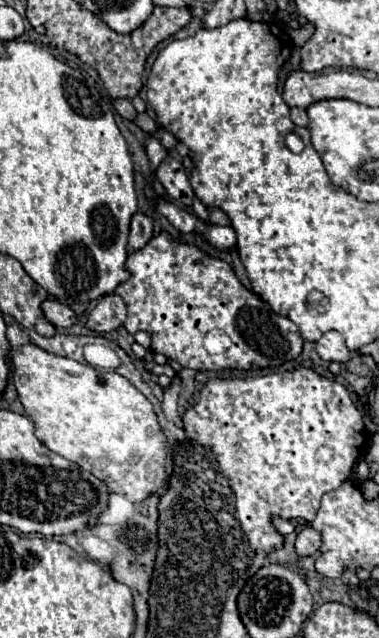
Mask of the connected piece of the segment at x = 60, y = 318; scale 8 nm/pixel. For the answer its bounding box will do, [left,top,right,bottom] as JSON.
[43,300,77,328]

